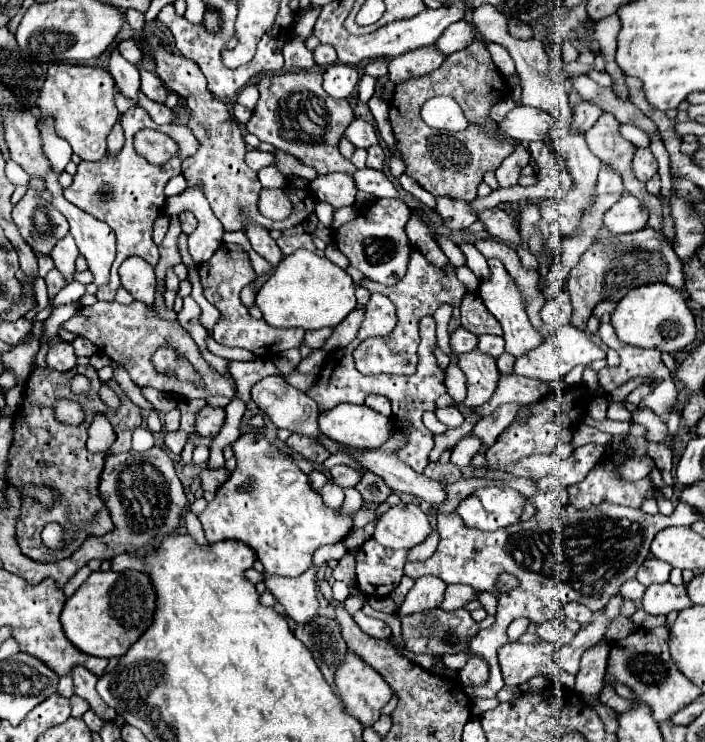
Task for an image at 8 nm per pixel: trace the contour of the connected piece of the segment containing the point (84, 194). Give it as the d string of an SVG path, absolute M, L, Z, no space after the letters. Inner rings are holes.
M136 106L121 115L121 124L125 133L124 148L114 154L114 156L106 156L102 160L96 162L80 162L78 164L78 174L74 176L74 182L70 188L64 190L64 198L68 202L72 202L74 206L82 208L84 212L92 214L94 218L106 222L114 234L116 234L116 242L118 242L118 254L116 260L112 264L110 270L110 284L104 288L98 288L96 298L98 300L114 300L114 294L120 286L120 278L118 278L118 266L128 258L128 256L140 256L144 260L148 260L152 266L158 264L158 246L152 240L152 228L154 228L154 220L164 212L164 186L172 176L180 174L180 162L186 156L196 154L196 150L200 148L200 142L196 142L192 130L186 124L166 124L166 126L158 126L144 108ZM142 128L154 128L160 132L166 132L170 138L174 138L180 146L178 156L174 156L174 160L166 162L164 166L150 166L144 158L140 158L134 152L132 146L132 138L138 130Z

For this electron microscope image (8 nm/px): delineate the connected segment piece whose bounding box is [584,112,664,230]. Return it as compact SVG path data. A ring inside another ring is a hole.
M604 112L604 114L596 120L596 124L594 124L586 134L584 134L584 136L586 136L586 142L588 142L590 150L592 150L592 152L602 160L602 162L608 162L616 172L620 172L620 174L622 174L622 178L624 178L624 188L626 188L632 196L640 198L640 200L644 202L644 206L648 206L648 210L650 210L650 222L648 222L648 226L650 226L650 228L654 228L654 230L660 230L660 228L662 228L662 222L664 222L660 200L658 200L656 196L648 194L642 182L636 182L636 178L632 178L630 162L632 162L632 154L636 152L636 146L634 146L632 142L628 142L628 140L624 140L624 138L622 138L622 134L620 134L620 126L622 126L622 124L620 124L612 114Z

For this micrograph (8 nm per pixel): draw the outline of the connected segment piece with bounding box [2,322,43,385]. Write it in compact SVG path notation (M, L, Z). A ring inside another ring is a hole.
M42 322L33 323L34 340L28 344L21 344L2 354L2 363L16 374L17 384L25 382L31 371L31 364L40 349L39 338L42 335Z

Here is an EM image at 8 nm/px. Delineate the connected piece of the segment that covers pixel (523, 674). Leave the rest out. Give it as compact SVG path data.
M542 640L540 644L522 644L522 642L508 642L498 650L498 662L502 668L504 684L506 686L520 686L528 682L532 676L540 672L550 674L554 682L560 682L568 688L574 688L574 676L560 670L552 656L560 648L560 644L552 644Z

